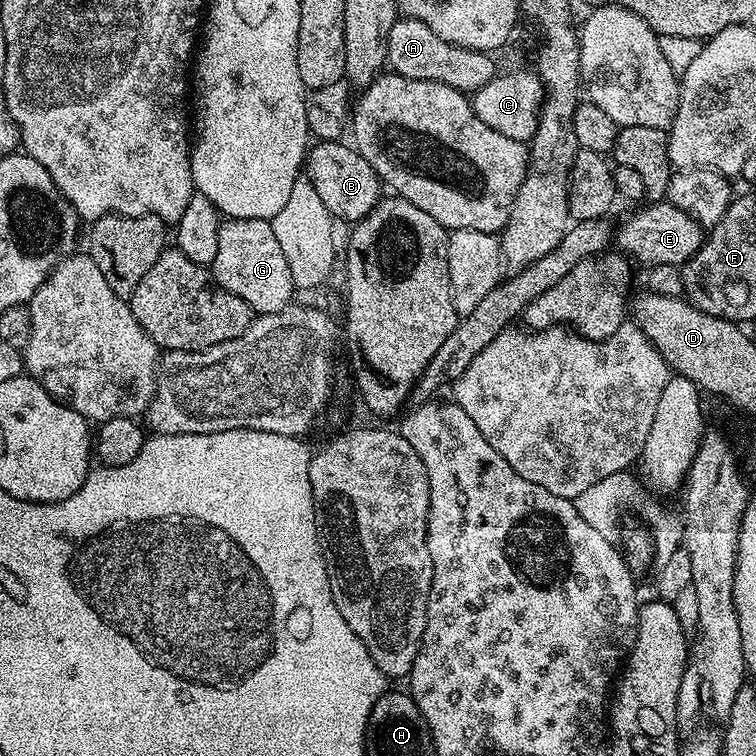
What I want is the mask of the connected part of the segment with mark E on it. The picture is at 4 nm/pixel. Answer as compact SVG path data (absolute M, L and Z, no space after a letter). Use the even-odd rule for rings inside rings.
M652 202L647 206L649 208L640 208L630 213L621 222L620 228L618 224L614 232L615 247L620 247L617 249L637 265L644 264L645 269L659 264L683 266L704 243L705 229L694 217L669 202Z

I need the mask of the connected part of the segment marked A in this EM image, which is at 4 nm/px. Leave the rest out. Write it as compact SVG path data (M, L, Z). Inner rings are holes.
M397 18L394 26L390 26L387 67L400 76L426 82L442 82L454 90L471 94L497 76L498 67L492 60L495 59L489 53L466 50L438 38L438 34L434 34L434 30L430 30L430 26L421 20Z

